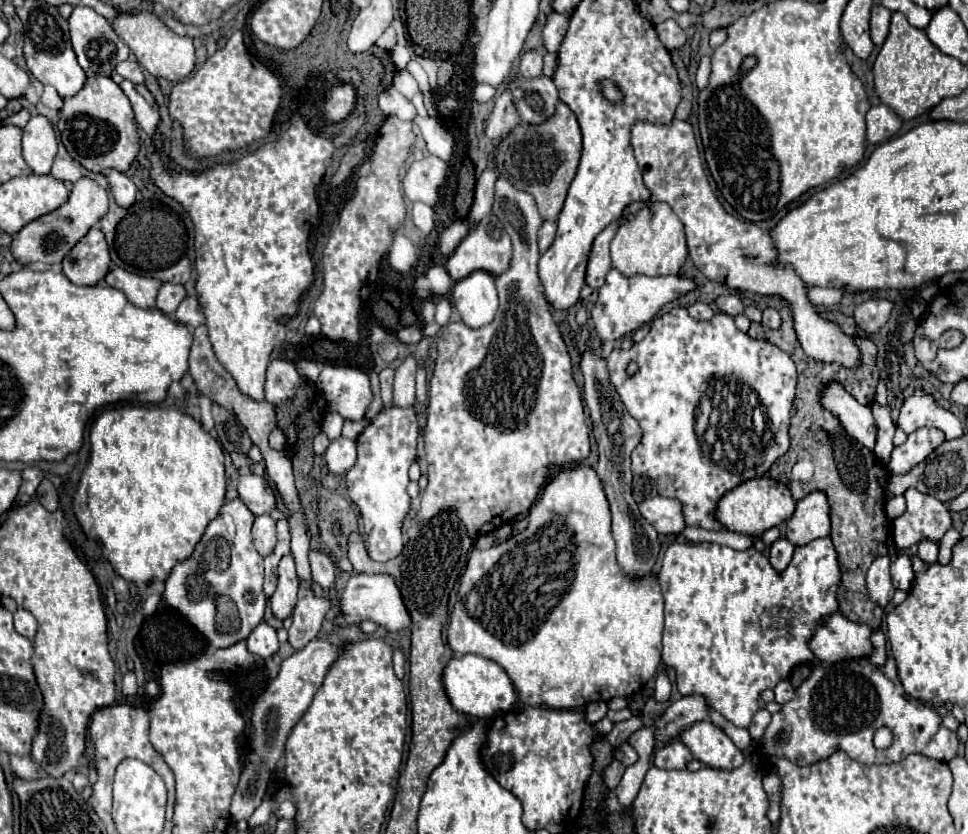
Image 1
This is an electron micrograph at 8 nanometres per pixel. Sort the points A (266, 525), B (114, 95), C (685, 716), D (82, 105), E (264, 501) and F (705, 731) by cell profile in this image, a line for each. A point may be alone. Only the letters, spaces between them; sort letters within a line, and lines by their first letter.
A
B D
C
E
F

